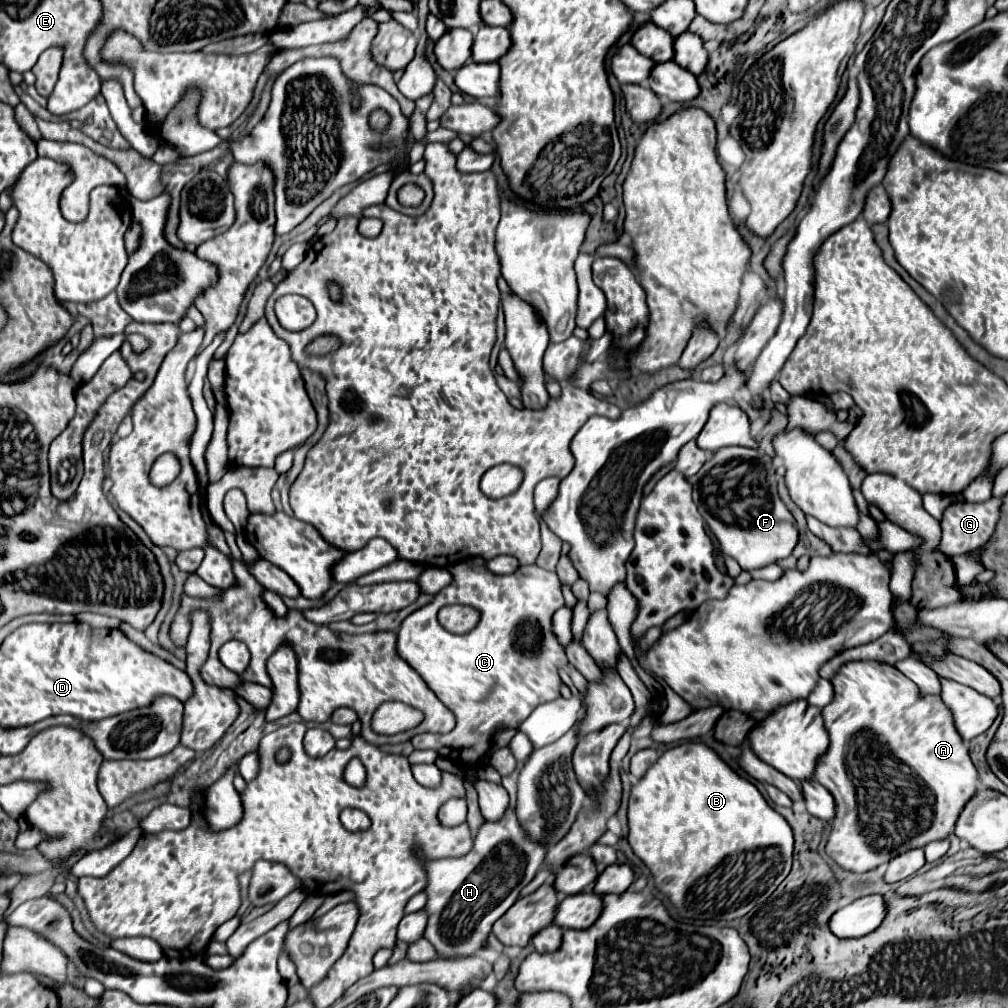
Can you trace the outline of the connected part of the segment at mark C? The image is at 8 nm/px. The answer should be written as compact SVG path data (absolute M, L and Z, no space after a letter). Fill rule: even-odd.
M473 558L469 562L459 562L451 566L453 582L443 588L433 602L427 606L415 610L409 614L401 630L397 634L397 652L425 678L429 688L437 694L437 698L455 714L457 726L449 734L419 734L413 738L413 746L419 750L437 750L439 756L455 760L461 764L479 764L491 750L491 738L499 728L505 730L517 730L519 724L539 706L545 702L551 702L561 696L561 676L559 668L567 666L565 648L559 644L557 636L553 634L553 614L559 610L565 600L561 594L561 584L555 572L543 570L537 564L533 564L533 572L513 572L505 576L497 576L489 570L485 570L481 558ZM447 604L469 604L481 612L481 620L477 628L473 628L469 634L457 636L441 628L437 620L437 612Z

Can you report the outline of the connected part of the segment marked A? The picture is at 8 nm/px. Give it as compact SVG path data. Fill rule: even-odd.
M873 660L843 664L839 668L839 672L831 678L831 684L835 688L835 696L833 696L831 704L827 704L823 708L823 722L825 722L825 730L829 734L831 744L829 744L827 758L821 760L821 766L817 766L817 774L815 774L815 780L821 782L833 794L833 798L837 802L837 818L831 822L831 832L829 832L829 840L827 840L827 854L839 866L843 866L851 872L867 872L867 870L873 870L881 864L887 864L891 858L895 858L897 854L901 854L905 850L911 850L917 846L927 846L931 840L949 836L955 828L955 822L957 822L959 812L963 810L965 802L977 792L979 776L977 776L977 770L969 758L969 748L967 748L965 740L955 730L953 714L949 712L949 708L945 706L941 696L921 694L917 684L913 684L909 678L905 678L895 666L873 662Z

